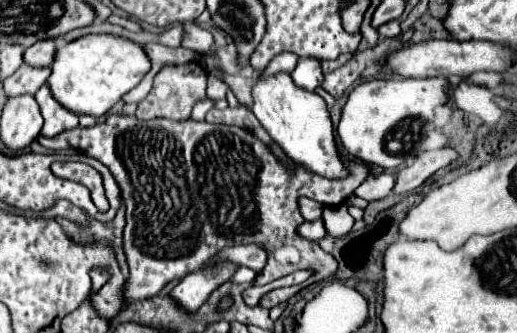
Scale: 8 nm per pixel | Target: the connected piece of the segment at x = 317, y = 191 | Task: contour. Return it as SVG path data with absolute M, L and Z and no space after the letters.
M109 114L105 122L95 124L91 128L79 126L73 130L65 130L53 138L37 136L37 142L45 148L73 148L89 154L91 158L97 158L111 170L115 182L119 184L121 196L127 206L127 226L123 234L125 254L131 272L125 288L127 304L139 298L159 294L169 282L179 282L189 272L197 272L201 268L201 262L209 262L221 248L235 244L255 242L269 252L267 266L255 278L257 286L273 282L295 270L313 270L315 282L333 276L337 272L337 260L331 254L323 252L317 242L305 240L297 234L297 226L303 224L297 200L303 195L313 198L323 206L343 204L371 172L371 168L363 162L349 160L343 154L341 162L349 172L343 180L317 176L301 164L285 168L285 164L271 152L271 148L263 144L257 136L253 136L249 130L195 120L139 120L135 116Z

